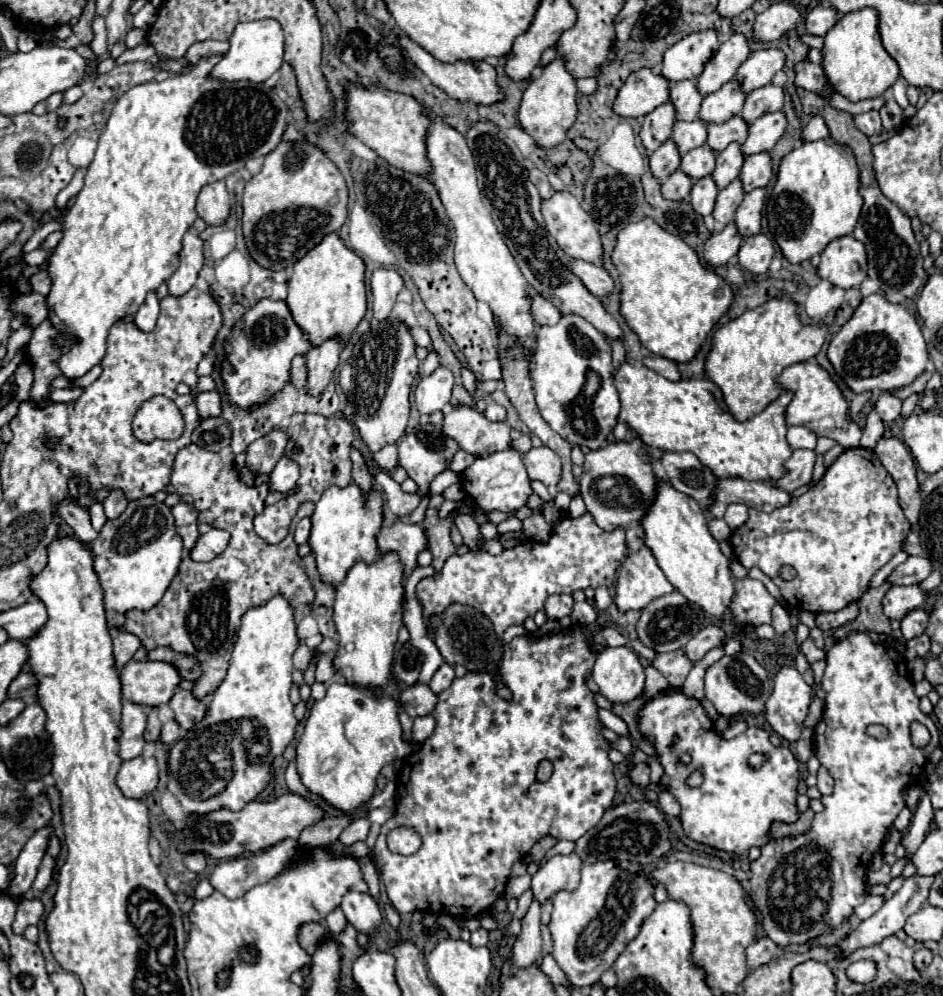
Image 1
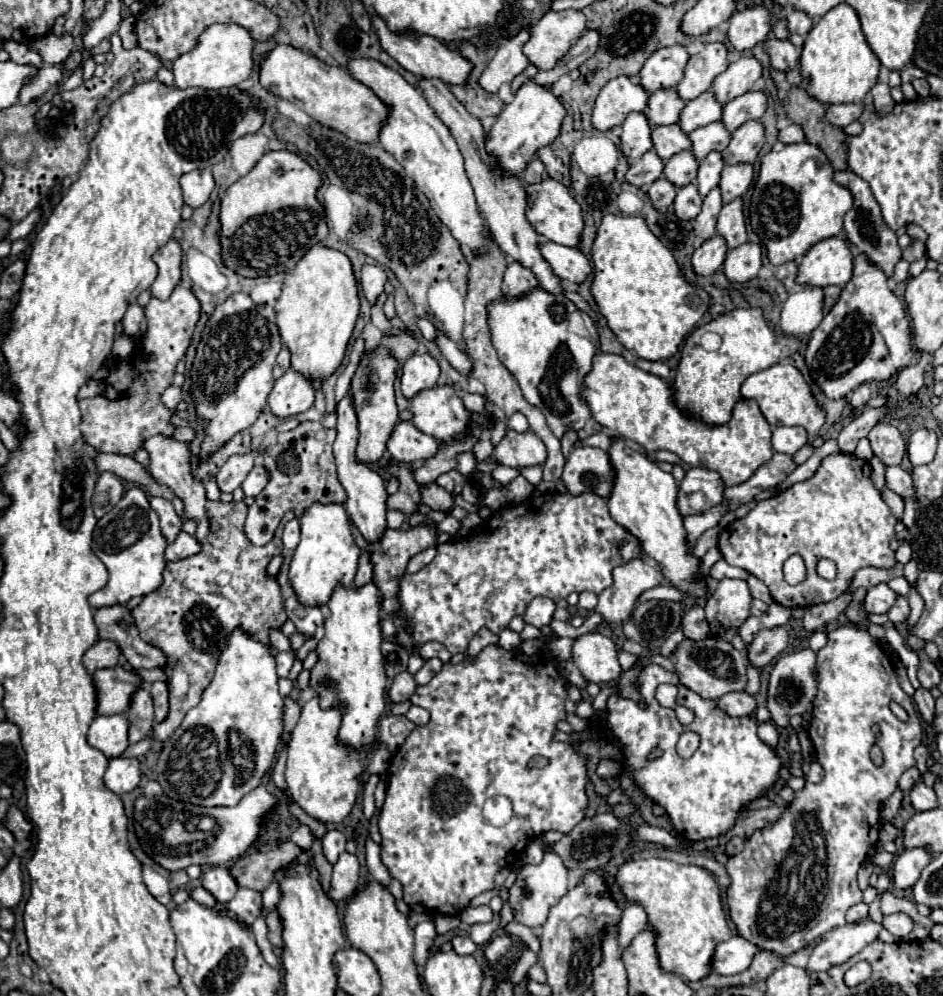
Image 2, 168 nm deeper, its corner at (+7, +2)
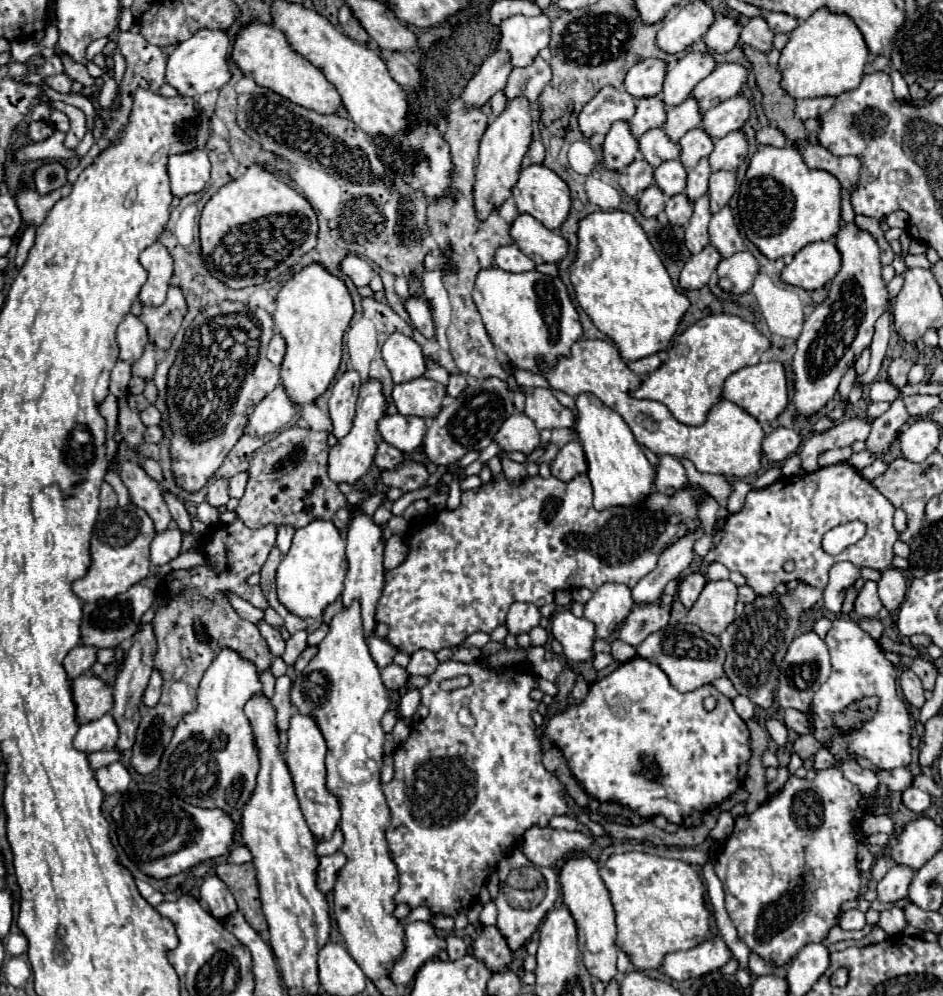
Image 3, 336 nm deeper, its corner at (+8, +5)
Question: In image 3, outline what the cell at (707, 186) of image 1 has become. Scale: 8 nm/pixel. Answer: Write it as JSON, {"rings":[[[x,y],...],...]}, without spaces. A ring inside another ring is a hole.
{"rings":[[[677,194],[673,198],[667,198],[665,214],[669,218],[669,224],[673,226],[685,226],[693,214],[691,202],[685,198],[685,194]]]}

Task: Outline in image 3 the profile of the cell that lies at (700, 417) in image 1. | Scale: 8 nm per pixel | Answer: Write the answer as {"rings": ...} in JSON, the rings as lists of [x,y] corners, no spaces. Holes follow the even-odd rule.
{"rings":[[[579,338],[571,346],[571,356],[561,356],[557,364],[547,370],[547,374],[543,372],[543,378],[547,378],[551,388],[561,390],[569,396],[577,396],[581,392],[595,394],[605,406],[615,410],[627,422],[637,444],[649,448],[655,454],[671,454],[679,460],[687,458],[699,472],[747,476],[755,474],[761,466],[763,428],[753,416],[749,416],[737,404],[721,400],[709,410],[701,426],[687,426],[677,422],[661,402],[637,400],[629,396],[629,390],[635,390],[641,384],[641,378],[627,368],[617,348],[605,340]]]}

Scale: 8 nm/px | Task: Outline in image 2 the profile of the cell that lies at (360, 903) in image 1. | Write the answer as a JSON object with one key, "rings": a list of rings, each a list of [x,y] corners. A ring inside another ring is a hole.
{"rings":[[[342,853],[338,863],[334,865],[332,883],[330,883],[330,899],[336,901],[350,901],[360,885],[360,863],[358,857],[352,853]]]}

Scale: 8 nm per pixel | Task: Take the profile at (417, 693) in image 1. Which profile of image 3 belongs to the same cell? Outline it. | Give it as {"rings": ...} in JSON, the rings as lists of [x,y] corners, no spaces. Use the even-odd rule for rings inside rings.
{"rings":[[[389,664],[381,670],[381,678],[389,690],[401,690],[407,684],[407,670],[397,664]]]}

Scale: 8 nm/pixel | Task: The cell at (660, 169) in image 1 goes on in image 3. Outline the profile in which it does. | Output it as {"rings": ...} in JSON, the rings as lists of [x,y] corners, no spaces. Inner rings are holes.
{"rings":[[[637,158],[625,170],[619,172],[619,186],[631,198],[637,198],[639,192],[643,192],[651,184],[653,184],[653,168],[643,158]]]}

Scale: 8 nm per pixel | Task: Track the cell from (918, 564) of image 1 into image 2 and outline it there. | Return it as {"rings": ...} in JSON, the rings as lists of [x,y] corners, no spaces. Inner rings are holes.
{"rings":[[[896,563],[892,569],[878,569],[878,567],[864,567],[864,569],[858,569],[852,585],[850,585],[850,591],[858,589],[858,587],[876,587],[880,583],[890,583],[892,579],[896,577],[902,577],[902,563]]]}

